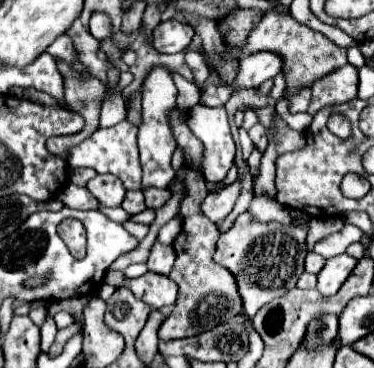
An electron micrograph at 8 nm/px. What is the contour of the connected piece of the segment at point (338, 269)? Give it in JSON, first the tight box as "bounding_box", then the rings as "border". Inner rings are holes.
{"bounding_box":[317,254,357,298],"border":[[[339,254],[335,258],[329,258],[323,266],[323,270],[317,274],[317,290],[323,298],[333,296],[341,284],[347,280],[347,276],[351,274],[351,270],[355,268],[357,260],[347,256],[347,254]]]}

